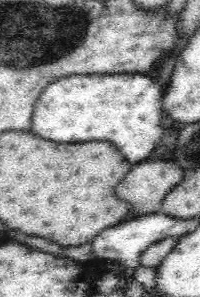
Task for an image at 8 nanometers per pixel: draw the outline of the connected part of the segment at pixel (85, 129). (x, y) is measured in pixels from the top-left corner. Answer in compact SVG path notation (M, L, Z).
M95 73L89 76L73 74L49 84L35 101L29 132L55 142L92 142L111 140L119 144L119 152L129 164L146 160L169 128L164 117L163 86L155 78L135 73Z

